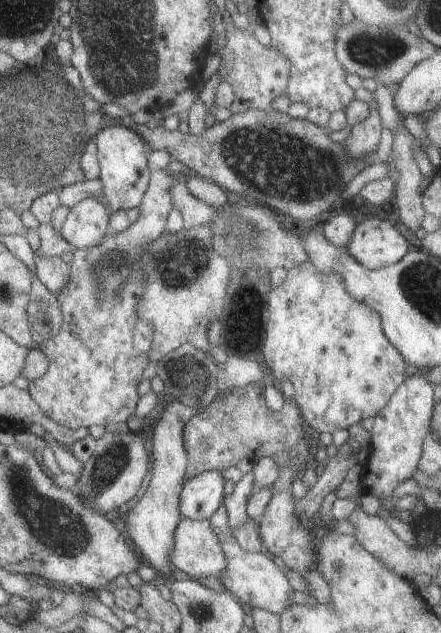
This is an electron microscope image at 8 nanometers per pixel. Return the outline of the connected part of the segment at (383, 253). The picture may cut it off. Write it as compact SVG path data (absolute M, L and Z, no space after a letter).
M376 218L356 224L346 248L362 266L369 269L396 264L412 249L390 221Z

